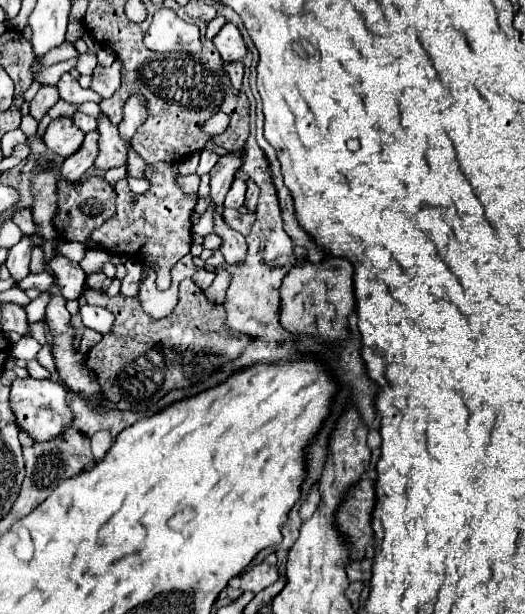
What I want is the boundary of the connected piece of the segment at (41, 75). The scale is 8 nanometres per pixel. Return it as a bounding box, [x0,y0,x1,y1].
[33,58,77,85]

